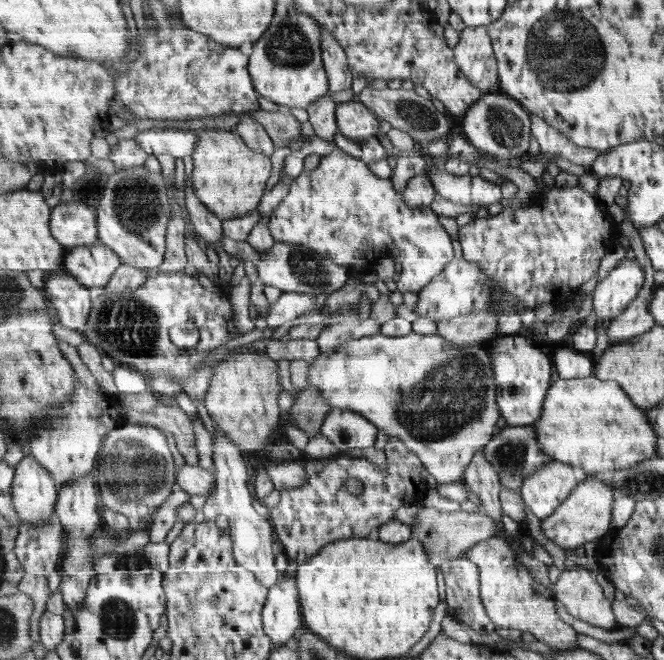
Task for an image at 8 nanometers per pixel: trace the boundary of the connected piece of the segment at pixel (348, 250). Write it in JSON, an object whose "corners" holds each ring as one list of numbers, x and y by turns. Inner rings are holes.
{"corners":[[342,150,324,154,318,168,305,170,299,178,289,182,289,194,271,212,267,226,276,242,305,245,346,268,359,266,373,270,379,258,391,258,401,265,399,278,395,282,396,290,401,293,423,290,455,258,453,240,431,206,421,208,407,205,403,191,397,192,391,179,379,177,371,171,367,162]]}

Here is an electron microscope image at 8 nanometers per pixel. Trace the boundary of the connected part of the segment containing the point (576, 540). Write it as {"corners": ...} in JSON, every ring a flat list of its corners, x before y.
{"corners":[[602,475,582,477,576,490,550,516,540,521,542,534,562,549,575,550,587,542,598,541,610,533,613,518,613,500,618,497,617,490]]}

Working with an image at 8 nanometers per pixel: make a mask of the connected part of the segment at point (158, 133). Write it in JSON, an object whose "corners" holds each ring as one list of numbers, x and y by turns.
{"corners":[[150,129,135,136,148,155,170,155,174,158,193,157,200,134,195,130]]}

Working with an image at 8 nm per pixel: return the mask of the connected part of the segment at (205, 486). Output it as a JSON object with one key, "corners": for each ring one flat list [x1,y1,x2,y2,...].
{"corners":[[183,464,177,467,177,487,187,492,190,496,209,494,215,486,218,486,218,477,211,469,203,468,201,465]]}

